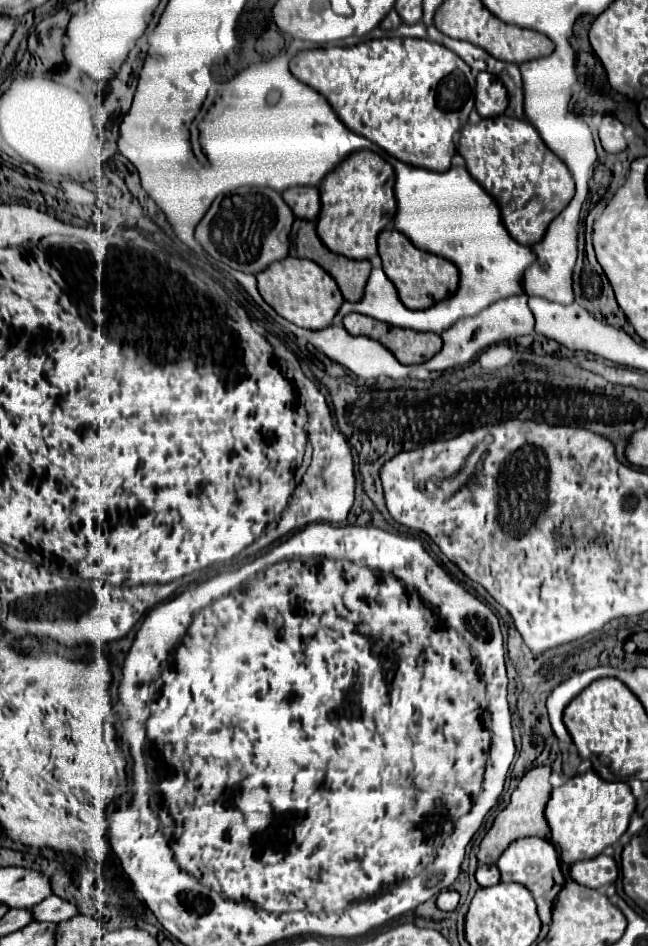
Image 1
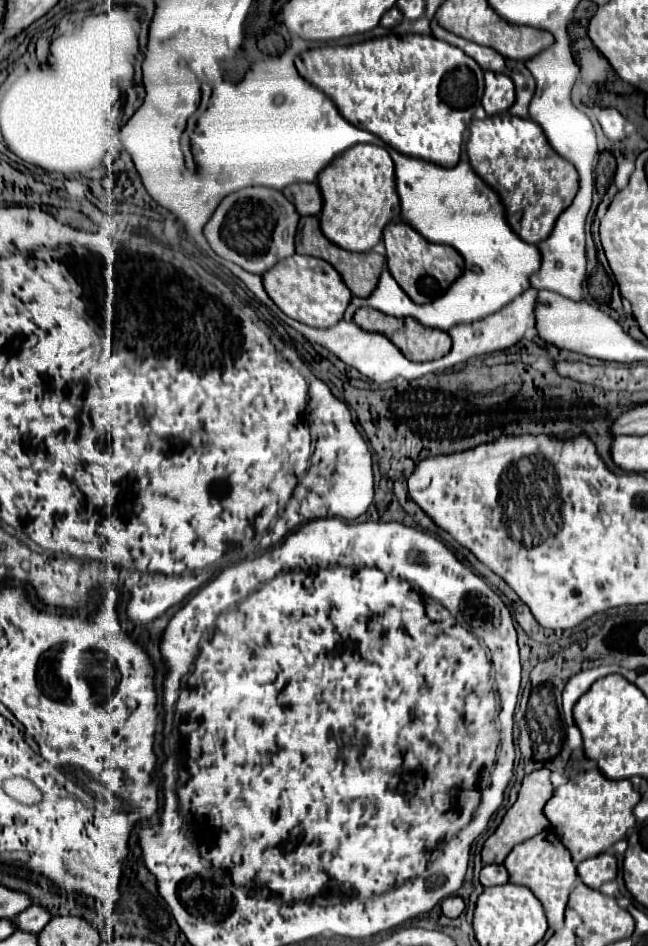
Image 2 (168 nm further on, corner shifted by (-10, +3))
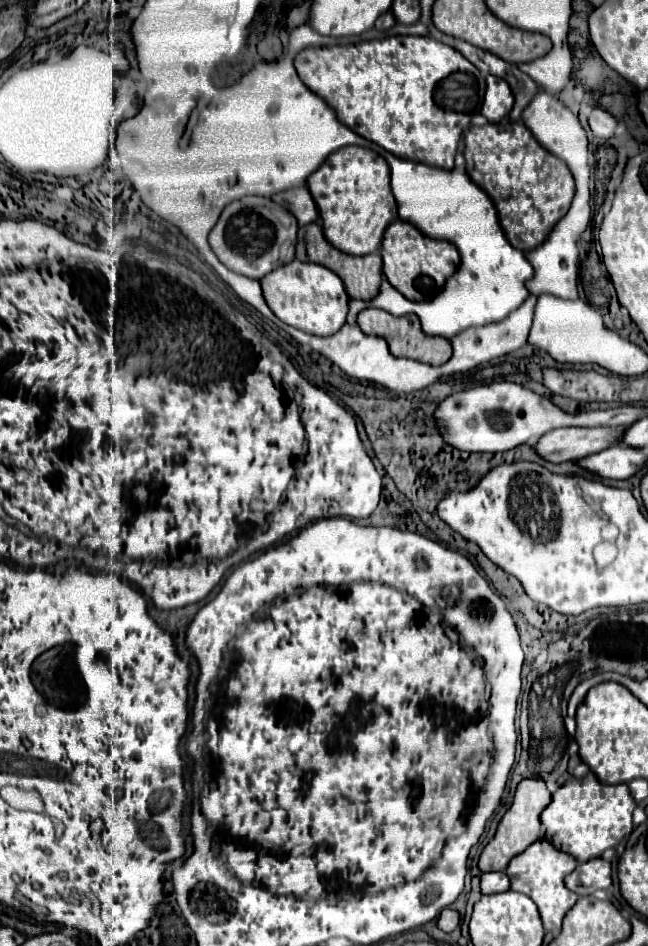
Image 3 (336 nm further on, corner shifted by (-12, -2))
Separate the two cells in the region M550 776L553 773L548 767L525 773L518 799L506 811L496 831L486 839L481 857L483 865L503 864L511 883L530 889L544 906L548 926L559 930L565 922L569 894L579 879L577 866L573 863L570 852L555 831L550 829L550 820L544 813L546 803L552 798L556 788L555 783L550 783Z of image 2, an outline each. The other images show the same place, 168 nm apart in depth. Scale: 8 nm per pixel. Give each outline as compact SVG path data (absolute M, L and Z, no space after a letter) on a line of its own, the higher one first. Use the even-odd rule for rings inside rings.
M548 767L525 773L521 781L522 787L519 790L518 799L506 811L502 823L498 825L496 831L483 844L481 851L483 865L503 864L514 846L518 846L525 839L531 839L534 835L551 828L550 820L547 819L544 813L546 803L552 798L556 788L555 783L553 785L550 783L550 776L553 776L553 773Z
M544 830L531 839L525 839L518 846L514 846L503 865L508 871L511 883L524 885L542 903L548 926L554 930L561 929L565 922L565 910L569 894L579 879L577 866L573 863L570 852L562 844L555 831Z

